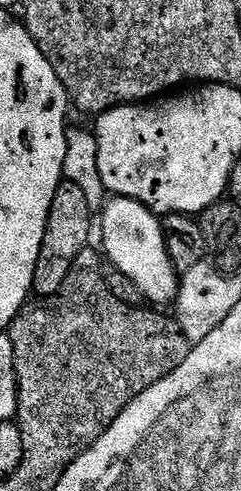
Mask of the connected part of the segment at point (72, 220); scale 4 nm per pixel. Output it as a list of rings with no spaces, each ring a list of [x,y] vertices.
[[[62,181],[55,192],[55,200],[51,200],[51,212],[47,216],[47,228],[43,232],[43,244],[39,252],[39,260],[35,264],[32,293],[38,299],[50,298],[59,288],[63,288],[63,280],[73,271],[79,252],[90,245],[89,233],[95,230],[95,210],[88,206],[87,198],[78,184]]]

